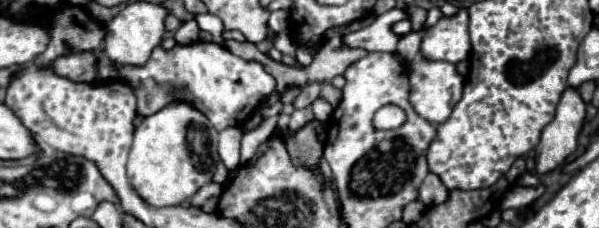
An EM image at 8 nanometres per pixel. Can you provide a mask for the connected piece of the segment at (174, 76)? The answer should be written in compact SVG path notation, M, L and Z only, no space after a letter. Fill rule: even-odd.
M196 42L188 46L176 44L172 50L164 50L162 46L156 46L144 66L122 66L118 72L136 90L140 116L150 116L172 100L186 100L192 102L200 112L204 112L216 130L224 130L228 126L242 126L246 118L252 116L262 106L264 98L276 86L276 80L272 78L272 74L266 72L266 68L260 62L234 56L228 48L216 42Z

